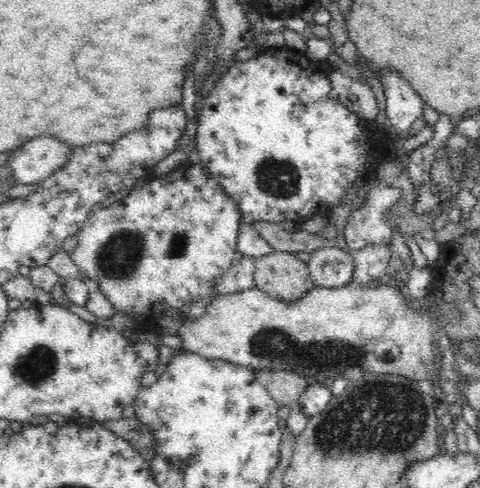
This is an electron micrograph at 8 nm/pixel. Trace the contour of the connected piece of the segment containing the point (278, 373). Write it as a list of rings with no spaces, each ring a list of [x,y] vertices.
[[[260,370],[256,373],[256,379],[275,399],[279,408],[297,404],[302,393],[311,385],[303,375],[289,370]]]

